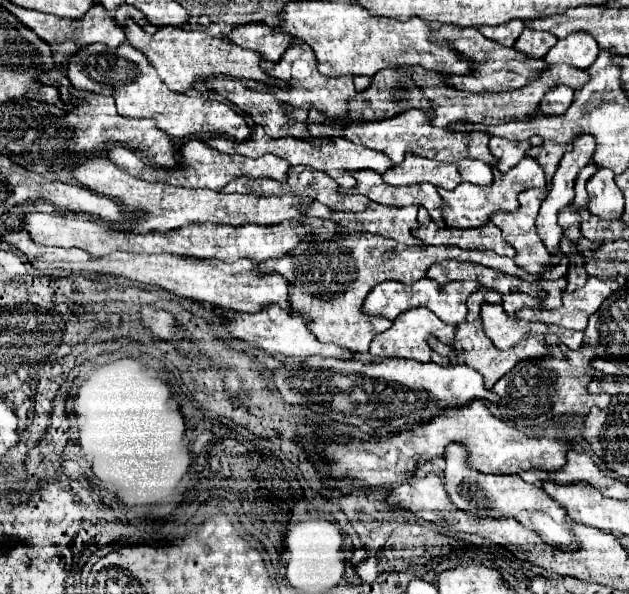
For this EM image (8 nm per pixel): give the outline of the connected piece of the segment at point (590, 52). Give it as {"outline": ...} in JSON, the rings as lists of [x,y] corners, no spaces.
{"outline":[[[576,32],[570,34],[564,40],[558,40],[554,48],[550,48],[550,52],[544,56],[546,64],[568,64],[574,68],[590,68],[594,64],[594,60],[598,58],[598,44],[596,40],[586,34],[586,32]]]}

